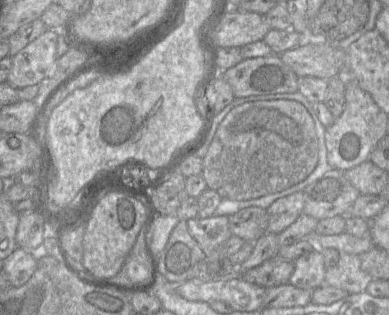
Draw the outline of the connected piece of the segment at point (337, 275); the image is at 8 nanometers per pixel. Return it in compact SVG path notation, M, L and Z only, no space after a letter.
M346 253L334 267L327 268L324 285L357 294L366 291L372 280L373 277L362 269L360 255Z

